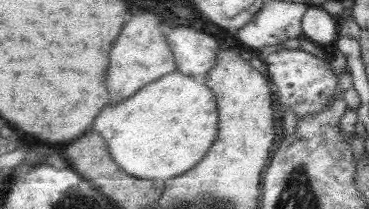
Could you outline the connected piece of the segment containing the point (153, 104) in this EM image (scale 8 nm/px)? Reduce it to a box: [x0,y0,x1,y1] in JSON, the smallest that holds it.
[91,71,217,181]

